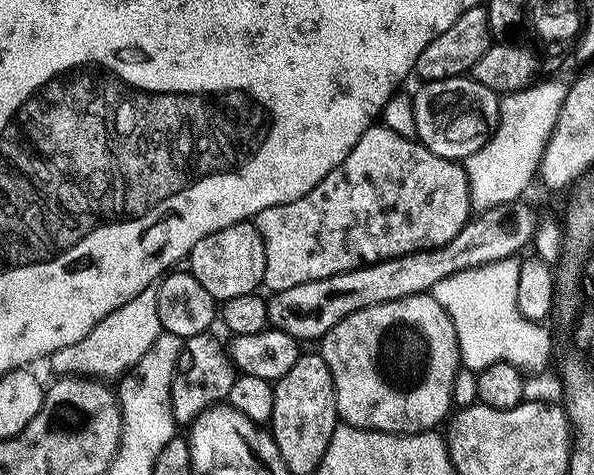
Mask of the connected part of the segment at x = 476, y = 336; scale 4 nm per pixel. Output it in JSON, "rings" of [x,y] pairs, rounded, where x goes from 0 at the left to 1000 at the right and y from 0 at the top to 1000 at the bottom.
{"rings":[[[864,539],[855,545],[832,547],[805,564],[763,573],[754,585],[744,585],[726,606],[724,619],[734,627],[751,659],[761,669],[768,695],[773,760],[783,775],[800,783],[811,781],[835,760],[845,758],[869,771],[880,789],[909,787],[923,771],[933,735],[933,707],[911,680],[880,669],[872,648],[872,611],[877,545]]]}

